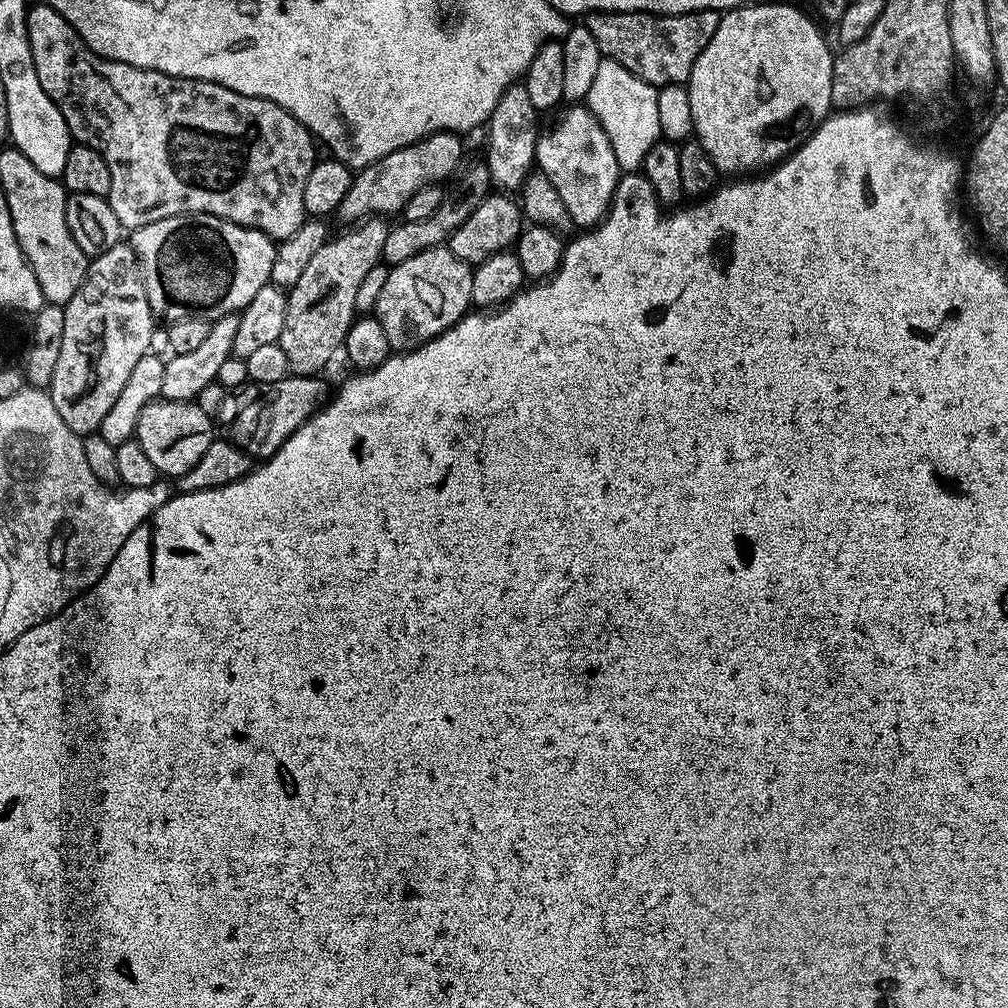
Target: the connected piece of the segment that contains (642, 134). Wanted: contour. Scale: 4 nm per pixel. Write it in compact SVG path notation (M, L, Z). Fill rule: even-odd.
M604 58L598 67L596 77L589 94L586 106L596 116L610 140L621 171L637 171L644 163L646 152L661 137L658 126L658 90L626 70L620 63Z

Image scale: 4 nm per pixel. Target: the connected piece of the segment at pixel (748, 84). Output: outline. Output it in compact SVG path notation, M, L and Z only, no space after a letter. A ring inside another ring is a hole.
M745 3L743 8L733 8L721 15L718 30L714 30L714 38L710 38L710 42L706 42L706 50L702 50L702 54L698 54L698 62L694 62L694 70L686 85L690 94L690 114L692 115L695 139L700 141L706 154L710 154L717 173L752 174L757 170L767 170L779 164L784 157L792 153L793 148L803 144L805 138L833 111L832 62L834 52L833 49L828 49L828 44L824 41L823 34L820 33L819 26L821 27L821 25L811 15L809 16L792 4Z

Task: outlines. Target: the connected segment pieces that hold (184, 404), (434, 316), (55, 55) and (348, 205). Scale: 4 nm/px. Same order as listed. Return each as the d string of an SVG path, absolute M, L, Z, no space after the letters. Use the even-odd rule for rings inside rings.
M157 398L138 414L138 426L134 439L146 450L150 462L154 462L157 473L164 478L175 478L186 474L190 466L195 466L198 458L206 454L212 432L213 417L206 414L191 400L166 400Z
M447 246L422 250L422 254L406 258L406 262L391 265L374 309L376 320L382 326L382 334L386 334L388 339L389 349L411 352L413 348L422 347L435 336L441 336L443 332L453 328L463 316L469 315L473 307L470 294L472 270L473 265L462 262L462 258L458 258Z
M48 2L33 3L29 7L28 41L30 42L30 54L34 54L34 70L38 70L38 82L42 82L42 90L46 90L46 94L50 94L54 106L58 106L58 110L62 110L62 118L66 118L66 126L70 130L73 141L98 150L98 154L102 154L102 158L106 158L106 166L110 166L110 190L106 199L111 204L114 218L118 218L121 229L135 230L150 222L158 222L162 218L171 216L203 214L220 216L224 220L241 224L244 228L256 228L260 232L265 232L272 240L279 242L290 238L290 234L294 234L294 230L303 226L306 213L302 194L306 191L306 178L310 178L310 170L316 165L318 159L318 153L316 153L318 144L308 127L297 122L285 108L266 98L243 96L226 86L215 84L209 80L191 80L181 76L171 76L165 72L155 72L149 68L135 68L126 62L99 56L93 48L89 48L80 39L74 26L70 26L70 22L66 22L66 18L62 18L62 14L58 14L58 10L54 10Z
M432 132L402 150L394 150L394 154L386 154L386 158L378 162L367 164L355 173L346 198L340 203L338 216L352 220L348 222L356 222L361 218L384 214L380 212L399 213L406 202L418 194L418 190L431 184L440 184L447 176L455 177L461 171L465 161L464 144L460 140L463 139L454 132Z

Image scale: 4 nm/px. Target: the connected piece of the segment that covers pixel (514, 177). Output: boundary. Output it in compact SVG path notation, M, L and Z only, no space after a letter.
M522 82L510 85L498 98L498 106L494 106L492 117L488 120L488 157L486 163L490 170L493 185L500 190L519 190L524 180L534 171L536 162L536 119L538 113L526 94L526 86Z

